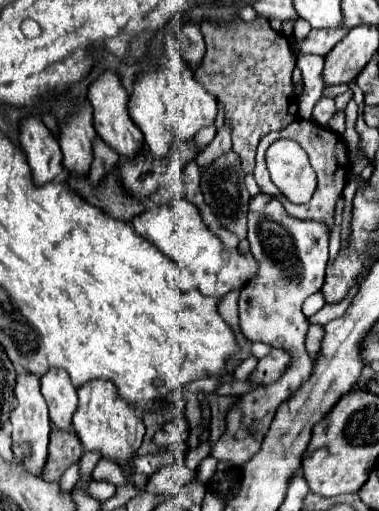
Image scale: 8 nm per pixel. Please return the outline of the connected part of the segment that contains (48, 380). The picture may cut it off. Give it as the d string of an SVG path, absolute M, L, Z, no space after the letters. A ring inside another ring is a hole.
M49 368L49 372L45 376L41 376L41 392L43 392L45 400L47 400L51 422L61 430L69 428L73 412L77 410L77 388L71 384L69 374L65 370L61 370L61 368Z

